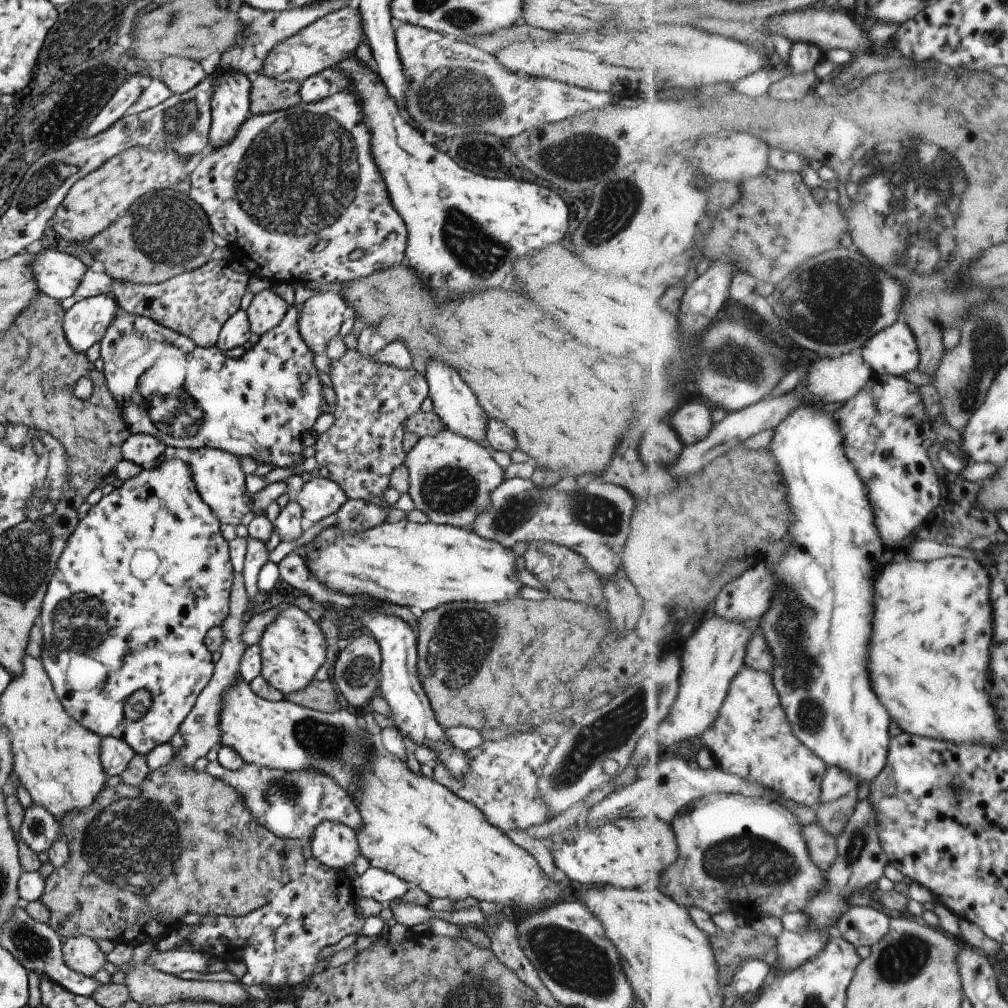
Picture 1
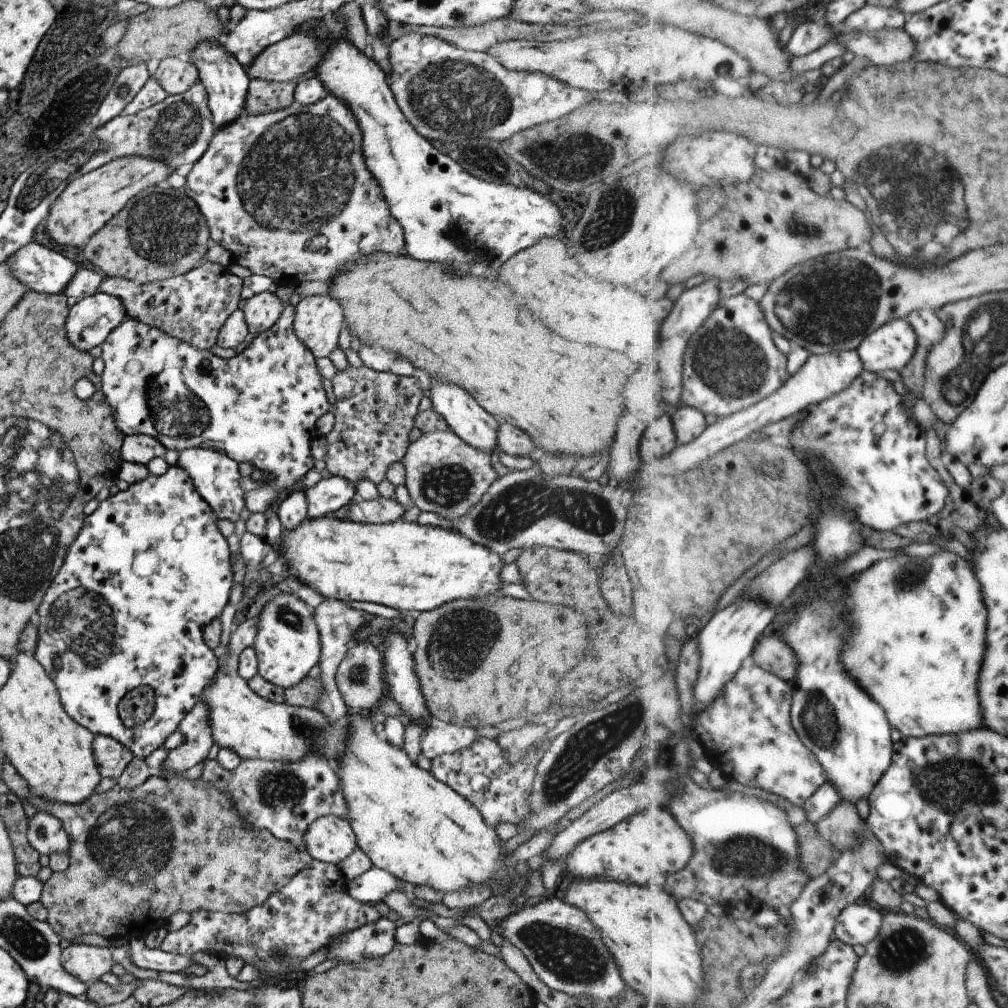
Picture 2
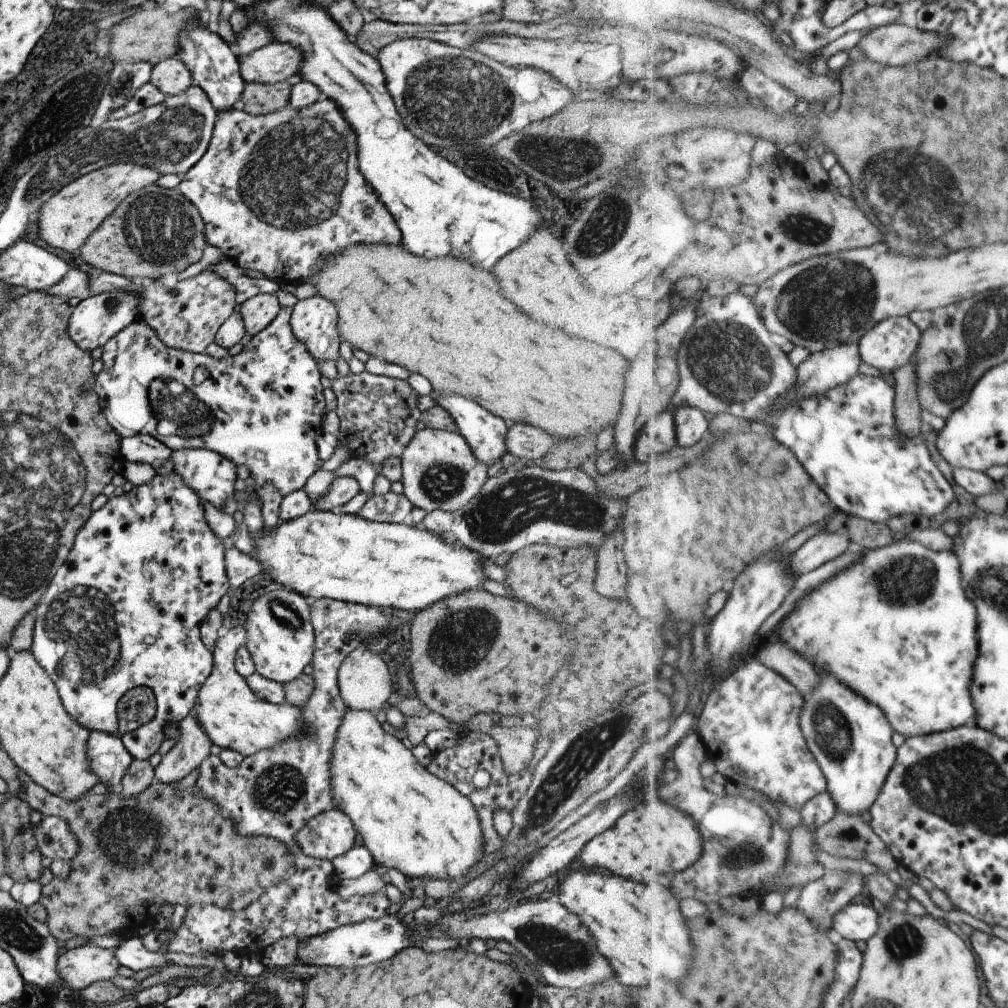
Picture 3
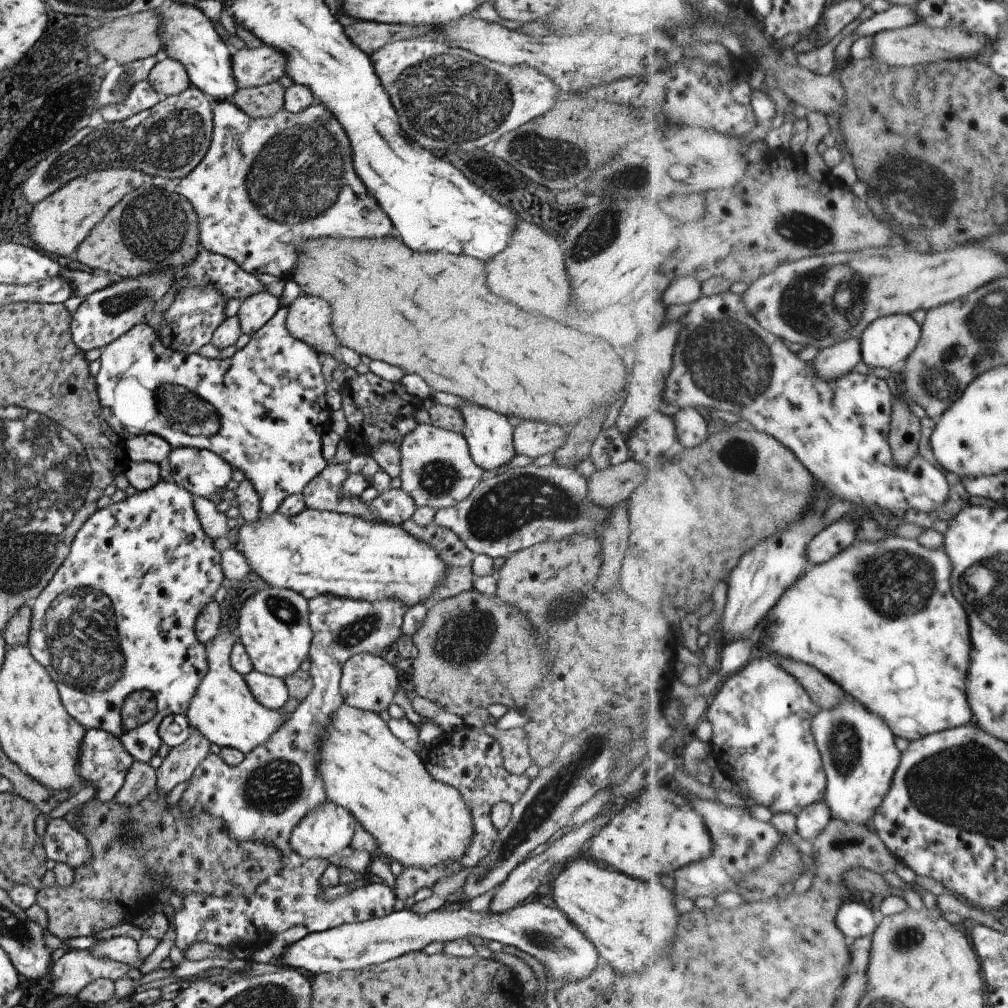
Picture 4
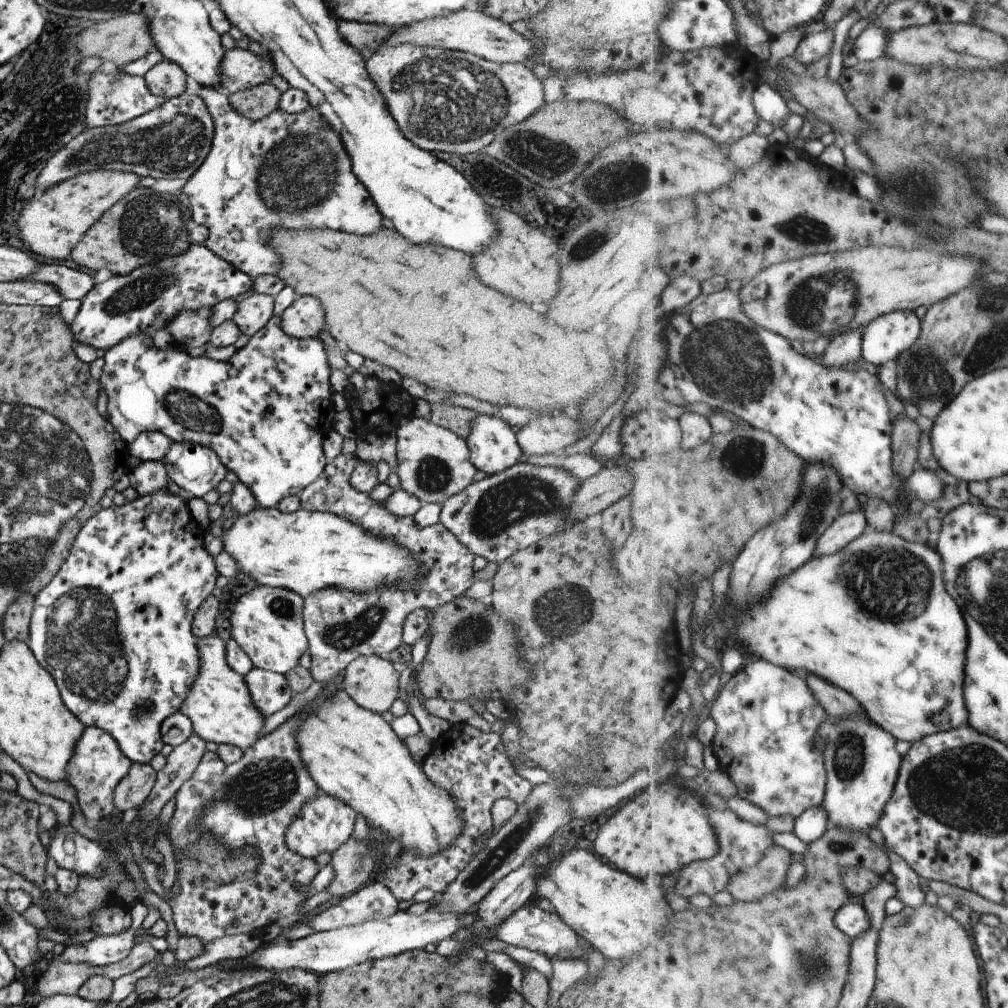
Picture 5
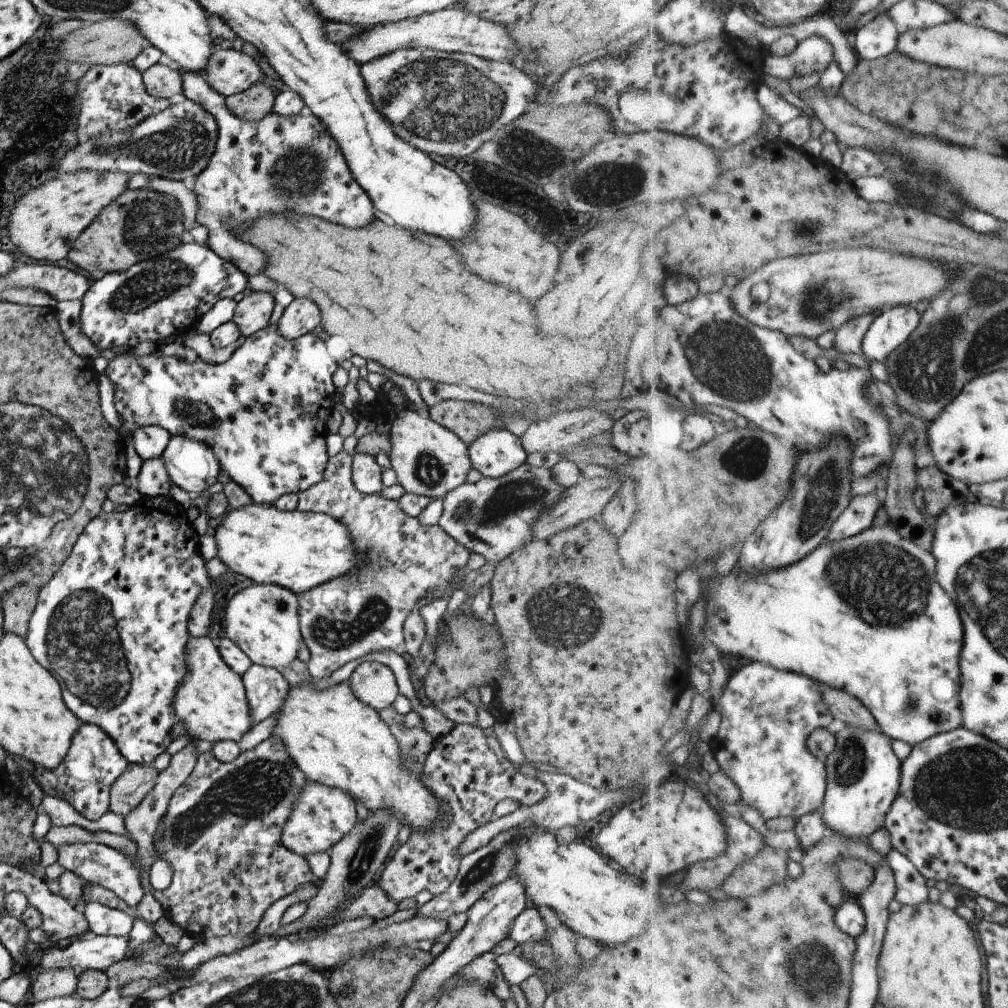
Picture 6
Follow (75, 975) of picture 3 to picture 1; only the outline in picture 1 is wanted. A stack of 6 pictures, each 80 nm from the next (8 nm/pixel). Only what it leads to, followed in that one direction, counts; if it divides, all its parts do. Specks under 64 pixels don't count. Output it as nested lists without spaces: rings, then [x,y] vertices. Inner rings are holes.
[[[83,935],[66,939],[61,950],[63,964],[83,976],[93,978],[93,974],[107,962],[106,954],[97,947],[95,940]]]

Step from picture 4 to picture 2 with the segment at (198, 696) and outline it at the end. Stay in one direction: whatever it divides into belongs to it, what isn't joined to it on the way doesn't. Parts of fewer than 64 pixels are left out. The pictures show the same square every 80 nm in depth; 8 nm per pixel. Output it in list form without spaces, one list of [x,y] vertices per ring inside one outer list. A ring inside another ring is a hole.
[[[256,617],[232,627],[226,657],[212,680],[202,690],[202,700],[208,708],[208,725],[214,743],[220,748],[235,751],[241,760],[298,761],[313,751],[327,757],[332,765],[336,764],[346,743],[347,717],[331,725],[324,715],[313,708],[265,701],[237,674],[239,653],[252,646],[255,633]]]

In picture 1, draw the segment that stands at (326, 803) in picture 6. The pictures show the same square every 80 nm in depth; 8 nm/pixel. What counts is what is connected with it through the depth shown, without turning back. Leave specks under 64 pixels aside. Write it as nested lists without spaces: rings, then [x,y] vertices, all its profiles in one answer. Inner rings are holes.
[[[322,820],[310,832],[310,851],[315,860],[343,871],[359,855],[354,830],[330,820]]]

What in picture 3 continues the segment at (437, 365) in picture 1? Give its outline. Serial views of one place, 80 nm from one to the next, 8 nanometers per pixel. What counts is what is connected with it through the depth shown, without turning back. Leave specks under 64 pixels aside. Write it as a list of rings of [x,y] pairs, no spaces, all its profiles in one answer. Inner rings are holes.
[[[439,393],[439,395],[437,406],[450,414],[452,421],[455,421],[457,432],[465,439],[471,454],[474,454],[479,462],[489,466],[507,453],[504,440],[508,424],[502,418],[495,416],[476,402],[471,402],[471,399],[467,400],[453,393]]]

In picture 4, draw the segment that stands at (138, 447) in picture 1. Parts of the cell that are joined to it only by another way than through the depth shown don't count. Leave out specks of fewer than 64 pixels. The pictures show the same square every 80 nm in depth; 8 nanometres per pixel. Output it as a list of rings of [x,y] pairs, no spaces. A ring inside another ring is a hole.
[[[140,434],[122,441],[125,455],[133,463],[158,463],[168,458],[171,447],[166,440],[152,434]]]

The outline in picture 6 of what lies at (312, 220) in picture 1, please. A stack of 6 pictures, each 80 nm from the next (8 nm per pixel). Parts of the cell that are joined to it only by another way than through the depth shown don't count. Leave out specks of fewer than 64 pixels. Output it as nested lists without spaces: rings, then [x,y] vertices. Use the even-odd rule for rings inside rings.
[[[181,72],[183,82],[182,94],[185,99],[199,104],[203,110],[213,116],[217,124],[217,140],[213,154],[207,160],[207,166],[195,176],[193,194],[195,194],[195,222],[205,226],[209,235],[206,246],[215,255],[227,260],[243,272],[246,276],[257,275],[263,270],[265,256],[253,248],[251,244],[243,244],[235,236],[229,236],[227,224],[243,226],[243,222],[253,220],[265,212],[301,212],[301,214],[313,214],[319,218],[325,218],[335,224],[343,224],[349,228],[359,228],[371,222],[373,218],[373,204],[367,198],[367,194],[357,186],[357,182],[351,178],[343,156],[339,154],[335,142],[325,134],[323,124],[313,114],[309,116],[279,116],[274,113],[267,114],[257,121],[245,121],[237,118],[227,110],[225,98],[217,94],[204,80],[202,74],[195,72]]]

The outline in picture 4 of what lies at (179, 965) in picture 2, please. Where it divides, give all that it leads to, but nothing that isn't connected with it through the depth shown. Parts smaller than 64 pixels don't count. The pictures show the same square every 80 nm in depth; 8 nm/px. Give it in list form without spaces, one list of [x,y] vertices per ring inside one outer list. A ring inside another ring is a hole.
[[[129,936],[111,937],[101,939],[88,948],[88,952],[93,958],[109,959],[120,963],[125,963],[130,968],[138,968],[143,962],[138,958],[137,942]]]

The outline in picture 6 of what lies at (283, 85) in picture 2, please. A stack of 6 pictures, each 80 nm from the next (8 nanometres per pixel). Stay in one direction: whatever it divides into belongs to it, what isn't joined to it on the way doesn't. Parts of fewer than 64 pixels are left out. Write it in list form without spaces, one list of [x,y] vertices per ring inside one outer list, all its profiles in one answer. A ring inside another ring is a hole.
[[[259,81],[240,94],[225,97],[225,106],[239,119],[257,121],[272,112],[273,100],[275,96],[269,86]]]

